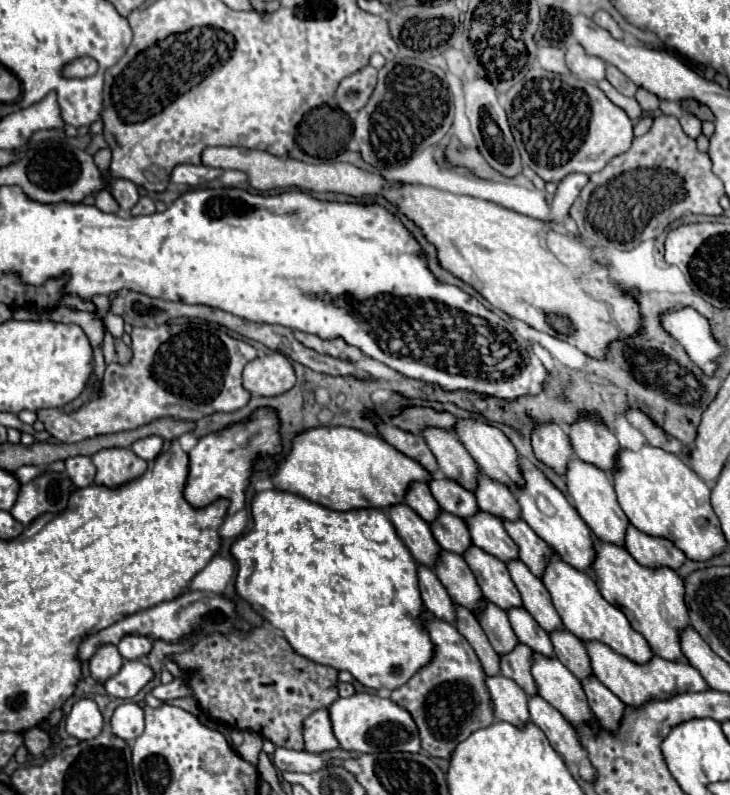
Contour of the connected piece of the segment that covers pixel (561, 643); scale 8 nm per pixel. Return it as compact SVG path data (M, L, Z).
M564 628L564 630L550 632L550 642L552 642L552 646L554 646L556 658L558 658L574 676L578 676L578 678L582 680L582 678L586 678L586 676L592 674L588 654L586 654L586 648L584 648L584 644L582 644L580 638L572 636L572 632L568 632L568 630Z

